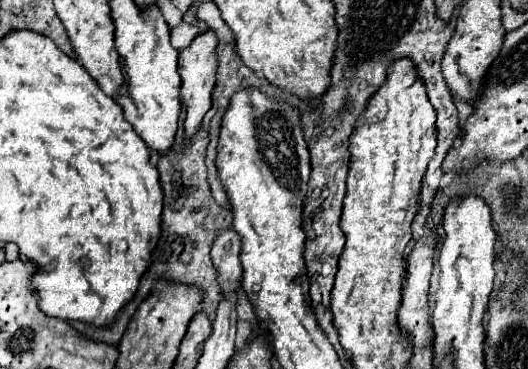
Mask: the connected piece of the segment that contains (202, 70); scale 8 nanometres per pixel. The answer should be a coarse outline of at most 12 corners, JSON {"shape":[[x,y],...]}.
{"shape":[[199,33],[179,53],[185,139],[211,109],[217,35]]}

